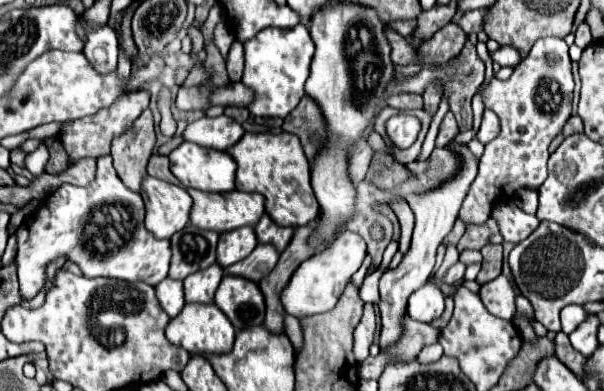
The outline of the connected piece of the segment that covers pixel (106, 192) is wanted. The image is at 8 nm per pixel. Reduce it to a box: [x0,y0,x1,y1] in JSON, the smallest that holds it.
[17,156,169,300]

